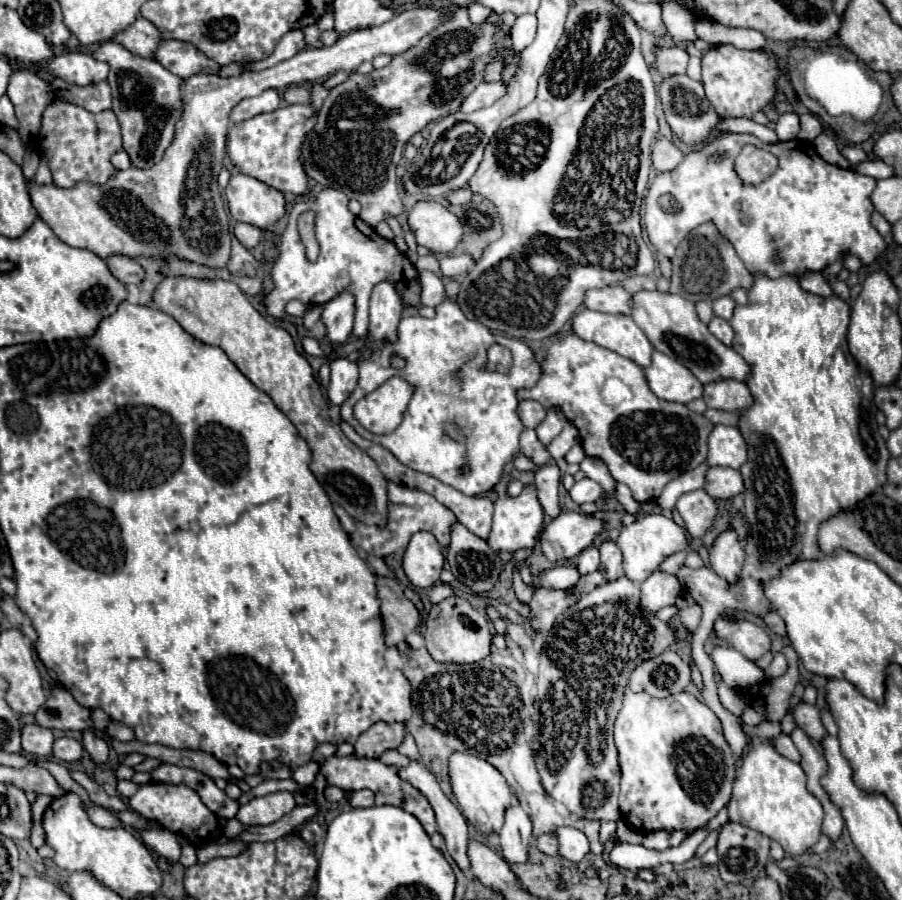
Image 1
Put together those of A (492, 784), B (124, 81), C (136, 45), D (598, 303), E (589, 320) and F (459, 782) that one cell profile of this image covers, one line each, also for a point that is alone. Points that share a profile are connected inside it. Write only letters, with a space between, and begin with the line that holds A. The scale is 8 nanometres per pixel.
A F
B
C
D
E

